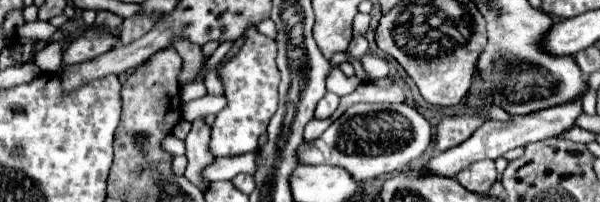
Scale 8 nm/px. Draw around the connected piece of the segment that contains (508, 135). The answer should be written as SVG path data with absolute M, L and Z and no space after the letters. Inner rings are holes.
M576 98L574 102L566 102L562 106L536 110L536 112L530 112L530 114L524 114L524 116L512 116L510 122L486 122L466 142L462 142L458 146L452 146L450 150L446 150L442 154L436 154L424 166L422 172L424 174L438 174L438 176L444 176L444 178L456 178L456 174L460 174L462 168L466 168L466 166L470 166L478 160L484 160L484 158L496 160L504 152L508 152L516 146L524 146L528 142L536 142L536 140L544 140L544 138L550 138L550 136L564 134L566 130L574 128L574 122L580 114L582 114L582 100Z

